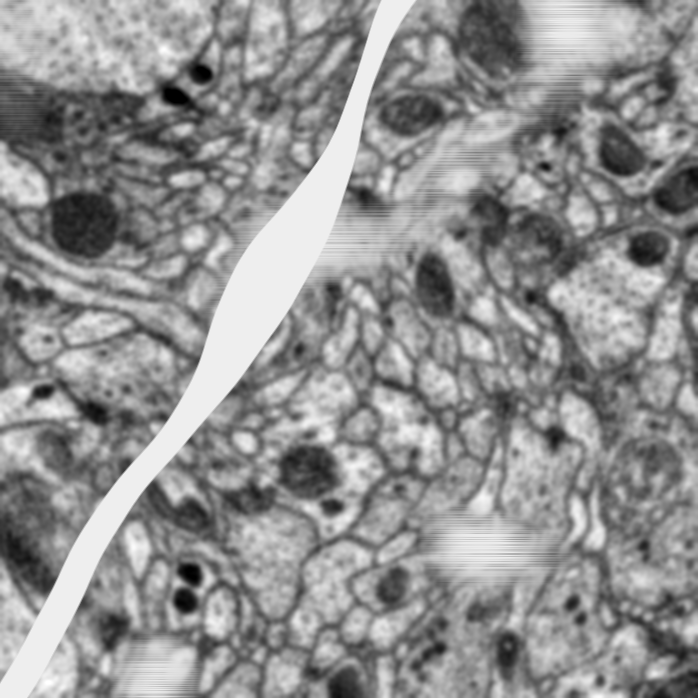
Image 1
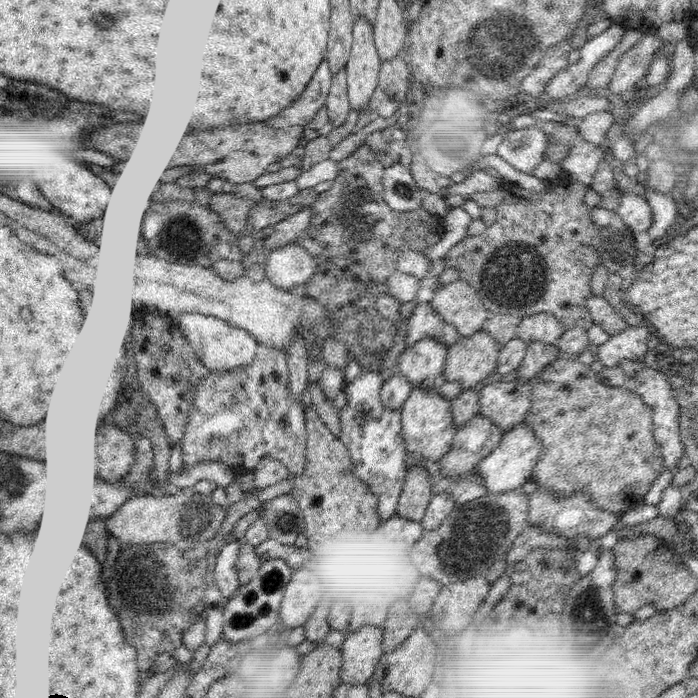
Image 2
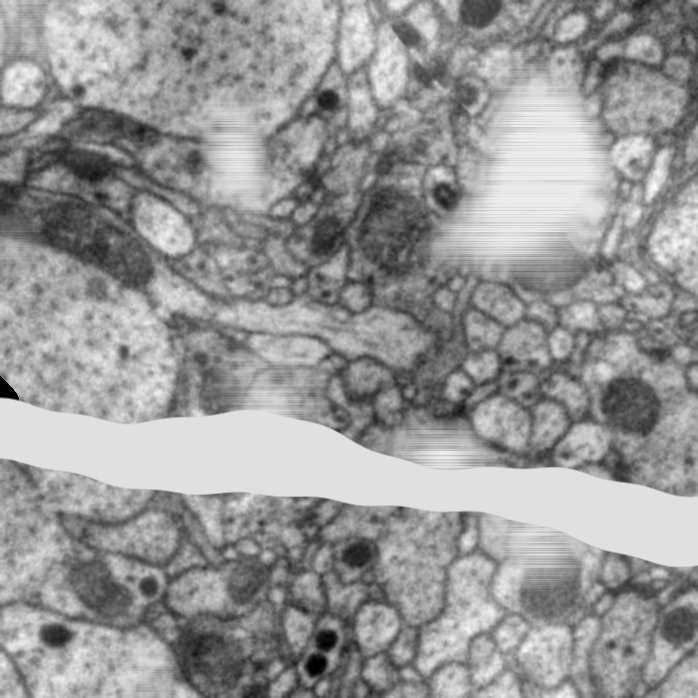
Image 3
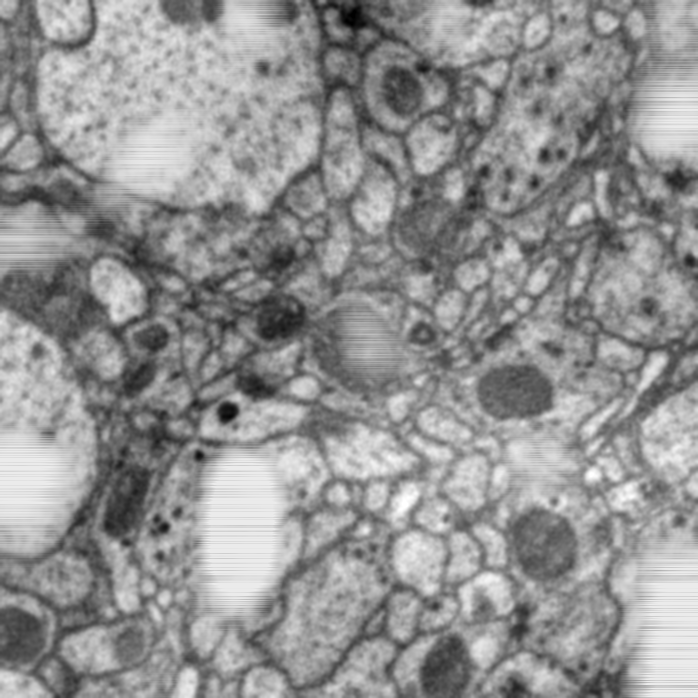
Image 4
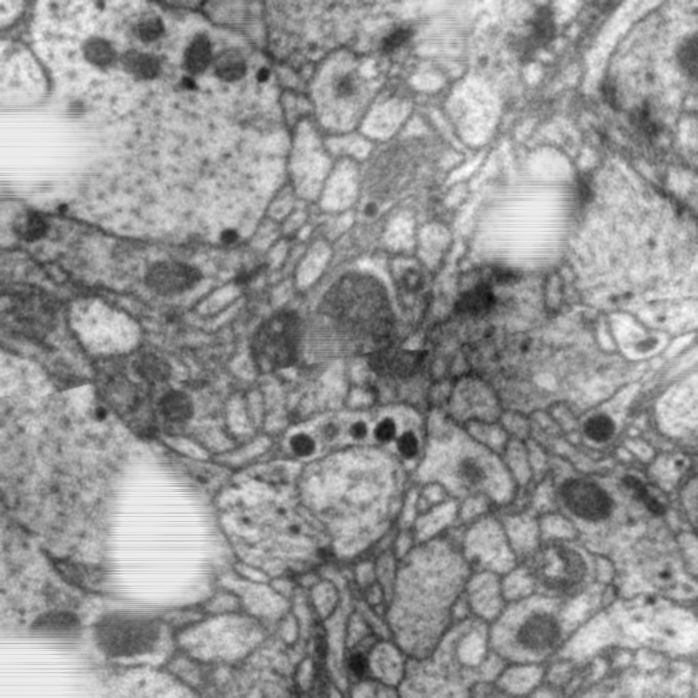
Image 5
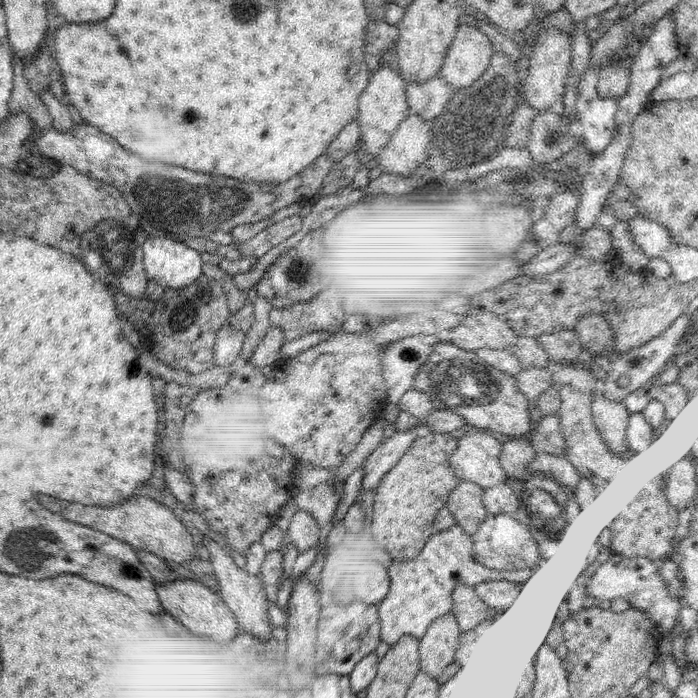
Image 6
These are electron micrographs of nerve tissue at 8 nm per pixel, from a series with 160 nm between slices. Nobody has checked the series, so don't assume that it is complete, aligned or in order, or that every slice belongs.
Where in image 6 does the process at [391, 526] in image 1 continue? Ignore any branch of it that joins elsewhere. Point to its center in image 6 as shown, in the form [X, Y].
[466, 504]

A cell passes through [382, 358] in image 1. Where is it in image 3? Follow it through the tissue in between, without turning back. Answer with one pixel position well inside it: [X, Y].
[483, 368]

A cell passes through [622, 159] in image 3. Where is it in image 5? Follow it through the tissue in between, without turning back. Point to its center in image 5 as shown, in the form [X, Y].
[637, 344]

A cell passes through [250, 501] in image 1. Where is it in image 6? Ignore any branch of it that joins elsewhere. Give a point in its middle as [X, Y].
[407, 500]

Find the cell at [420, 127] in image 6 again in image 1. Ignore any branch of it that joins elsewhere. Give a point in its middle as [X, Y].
[266, 50]

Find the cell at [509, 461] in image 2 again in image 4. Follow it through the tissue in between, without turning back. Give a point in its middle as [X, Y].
[490, 595]

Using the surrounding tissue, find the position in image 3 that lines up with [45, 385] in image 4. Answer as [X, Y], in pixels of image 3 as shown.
[111, 321]

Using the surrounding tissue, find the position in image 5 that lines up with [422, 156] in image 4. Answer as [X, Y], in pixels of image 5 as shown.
[373, 117]

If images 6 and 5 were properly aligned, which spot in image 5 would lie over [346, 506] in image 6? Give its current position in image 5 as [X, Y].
[369, 586]

